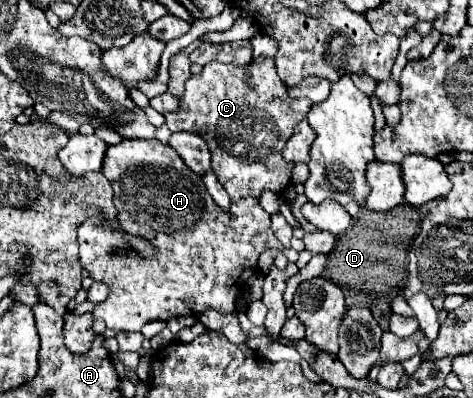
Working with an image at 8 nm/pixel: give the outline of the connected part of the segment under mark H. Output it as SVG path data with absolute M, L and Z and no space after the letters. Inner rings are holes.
M133 139L111 145L107 149L101 173L111 183L121 183L113 185L113 203L119 217L117 227L111 227L103 219L87 219L79 227L79 255L83 269L89 271L93 281L105 283L109 287L109 297L93 309L93 317L103 321L107 329L131 333L139 331L151 319L169 321L173 317L199 315L207 309L233 313L241 283L245 287L247 279L257 271L259 255L267 249L285 249L271 233L269 213L259 205L259 199L243 197L237 203L231 203L229 211L223 211L211 199L203 179L187 169L175 149L163 145L157 139ZM125 235L139 235L145 241L151 241L151 245L155 245L155 255L143 257L143 253L137 253L137 259L129 259L133 247Z

